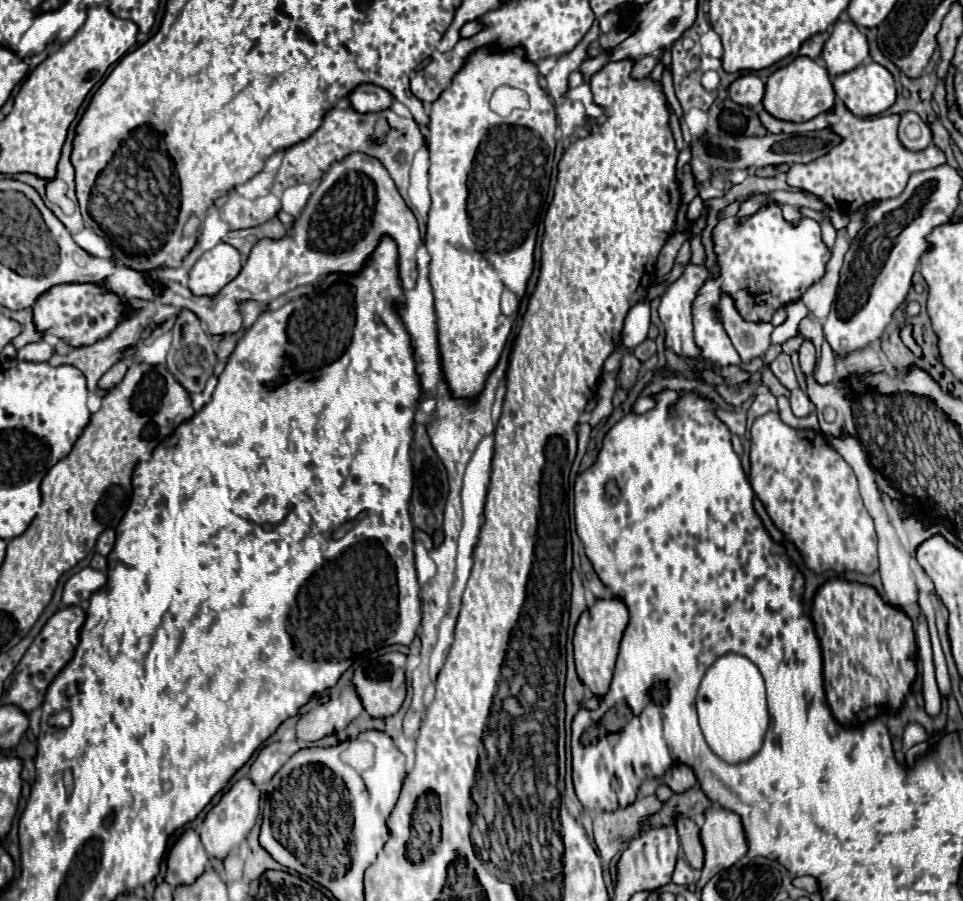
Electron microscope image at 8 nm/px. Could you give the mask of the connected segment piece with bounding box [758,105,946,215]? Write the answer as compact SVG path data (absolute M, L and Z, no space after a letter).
M842 105L836 107L832 113L822 113L806 123L780 121L764 109L758 111L758 117L766 127L766 131L770 133L800 133L800 131L824 129L830 125L838 135L842 135L842 143L838 147L832 147L828 155L808 164L794 165L788 171L788 185L792 189L800 189L816 195L824 205L844 215L852 215L856 213L856 209L868 203L900 195L912 173L934 169L946 163L944 151L938 149L936 145L928 145L928 149L922 149L920 153L912 153L910 149L904 149L904 145L898 139L898 119L900 119L898 115L886 115L868 121L852 115Z

